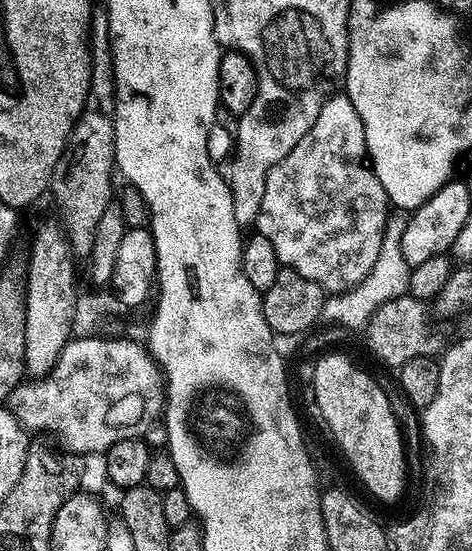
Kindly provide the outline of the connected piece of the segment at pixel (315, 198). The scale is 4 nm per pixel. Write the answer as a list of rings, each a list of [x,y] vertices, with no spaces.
[[[337,92],[322,104],[314,128],[294,144],[294,148],[281,162],[274,164],[266,176],[266,192],[262,196],[260,211],[254,223],[255,233],[266,236],[278,252],[281,267],[314,280],[329,295],[352,290],[374,268],[382,249],[390,203],[378,176],[372,171],[366,148],[366,132],[354,104],[347,94]]]

